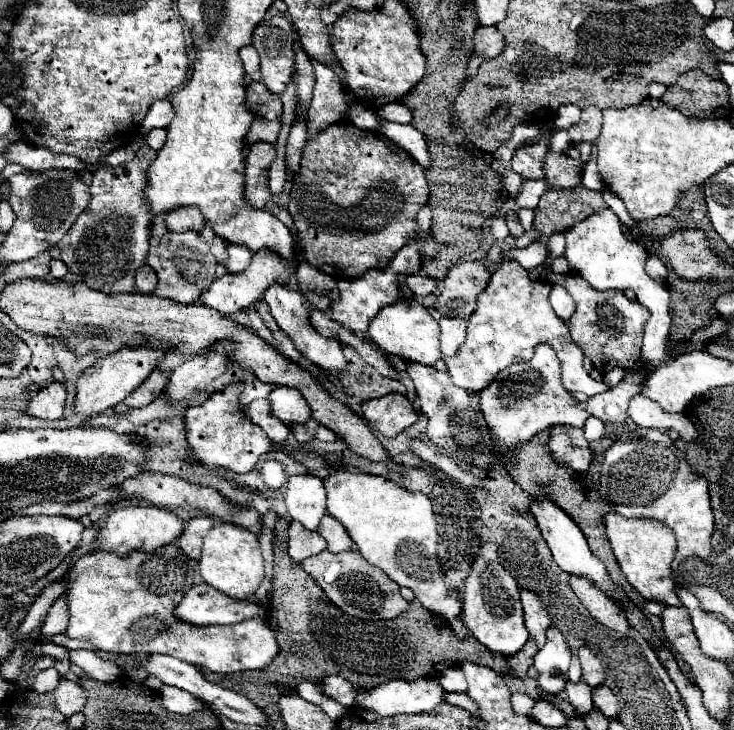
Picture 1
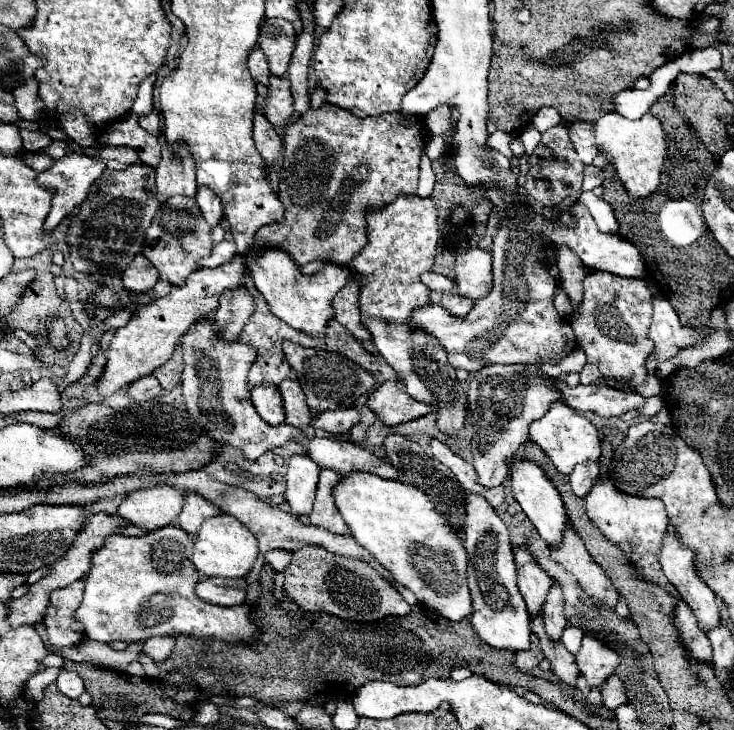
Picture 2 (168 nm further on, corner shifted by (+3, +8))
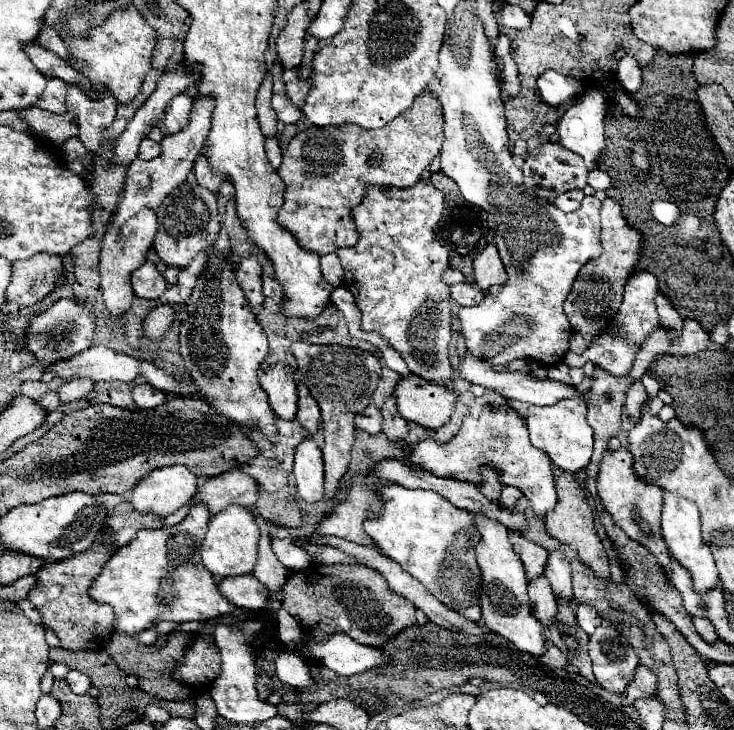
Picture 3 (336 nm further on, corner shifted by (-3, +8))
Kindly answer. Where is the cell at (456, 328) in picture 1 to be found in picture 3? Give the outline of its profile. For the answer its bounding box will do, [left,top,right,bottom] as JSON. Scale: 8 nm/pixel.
[450,284,484,306]

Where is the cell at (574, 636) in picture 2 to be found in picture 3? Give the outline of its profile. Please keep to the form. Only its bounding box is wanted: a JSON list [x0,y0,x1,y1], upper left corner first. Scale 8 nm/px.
[576,604,602,634]

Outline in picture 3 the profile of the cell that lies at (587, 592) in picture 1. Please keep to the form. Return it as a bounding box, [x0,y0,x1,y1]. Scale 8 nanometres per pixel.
[546,474,610,580]

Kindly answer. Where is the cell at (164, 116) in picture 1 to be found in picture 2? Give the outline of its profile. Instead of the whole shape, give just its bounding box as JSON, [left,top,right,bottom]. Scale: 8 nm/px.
[132,74,156,116]

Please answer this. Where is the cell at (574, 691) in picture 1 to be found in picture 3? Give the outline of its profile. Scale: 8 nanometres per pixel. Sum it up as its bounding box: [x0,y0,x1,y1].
[528,576,558,630]

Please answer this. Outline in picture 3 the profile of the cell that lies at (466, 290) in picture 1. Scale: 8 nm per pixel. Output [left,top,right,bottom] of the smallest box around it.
[474,246,506,292]

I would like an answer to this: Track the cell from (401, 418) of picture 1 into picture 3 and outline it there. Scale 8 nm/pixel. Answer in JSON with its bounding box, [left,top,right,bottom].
[394,376,456,428]

